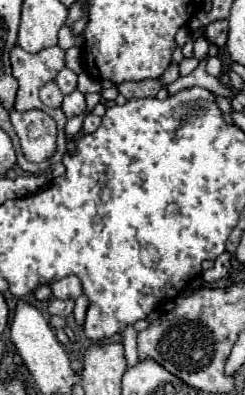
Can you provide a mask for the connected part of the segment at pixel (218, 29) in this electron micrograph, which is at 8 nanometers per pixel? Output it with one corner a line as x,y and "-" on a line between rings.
215,20
215,22
211,22
205,30
207,30
209,42
213,42
213,44
217,44
217,46
225,46
227,34
229,34
229,24
227,24
227,20

